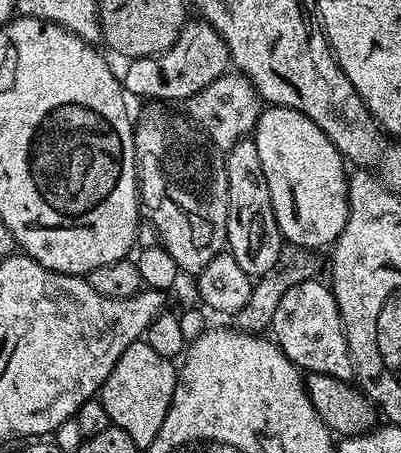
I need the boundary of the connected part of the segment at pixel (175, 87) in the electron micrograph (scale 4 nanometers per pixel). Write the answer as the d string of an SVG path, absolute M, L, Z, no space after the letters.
M192 18L187 21L177 41L159 56L148 56L127 61L128 69L122 72L122 87L129 97L145 96L148 100L180 100L180 102L186 102L194 94L198 94L203 88L210 86L210 82L214 82L229 71L230 57L226 42L220 37L218 30L214 30L214 26L207 20L195 19Z

